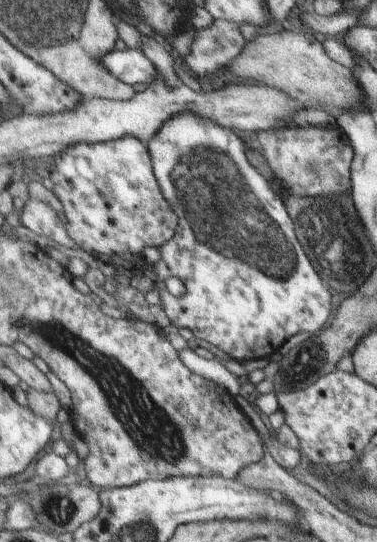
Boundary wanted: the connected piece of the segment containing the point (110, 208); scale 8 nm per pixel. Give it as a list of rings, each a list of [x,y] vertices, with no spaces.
[[[129,135],[105,143],[77,143],[54,158],[54,163],[48,168],[54,182],[53,191],[65,205],[69,235],[73,235],[83,250],[96,259],[99,255],[120,255],[134,265],[145,267],[143,249],[165,246],[177,234],[180,227],[179,215],[166,199],[156,177],[150,147],[139,137]]]

